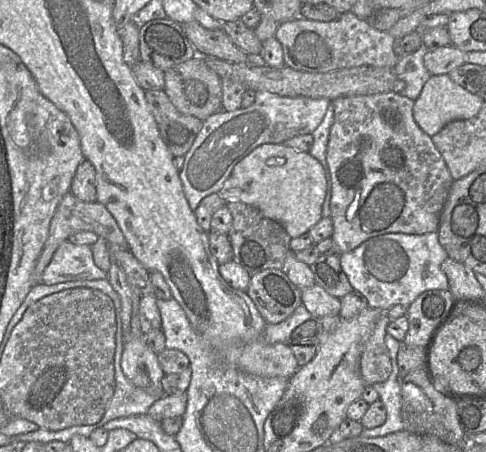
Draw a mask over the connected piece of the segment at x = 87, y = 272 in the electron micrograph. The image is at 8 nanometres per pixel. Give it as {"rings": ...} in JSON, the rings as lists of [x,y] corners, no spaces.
{"rings":[[[66,240],[58,247],[46,266],[41,282],[54,285],[68,281],[107,278],[108,272],[101,270],[95,264],[91,246],[75,245]]]}

